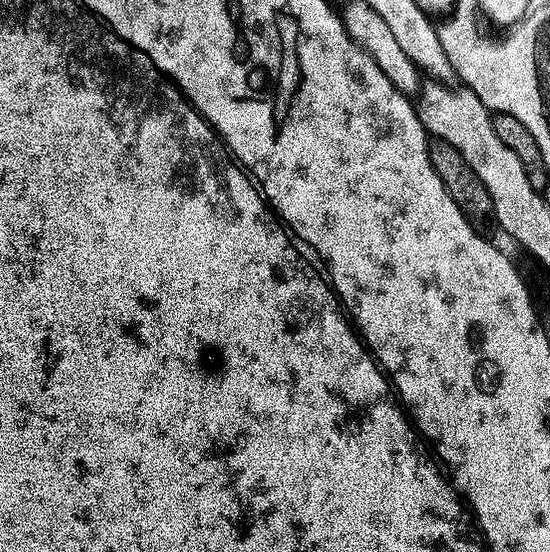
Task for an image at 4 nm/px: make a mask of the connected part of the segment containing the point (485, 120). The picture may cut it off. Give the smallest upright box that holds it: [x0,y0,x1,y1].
[416,83,502,182]

